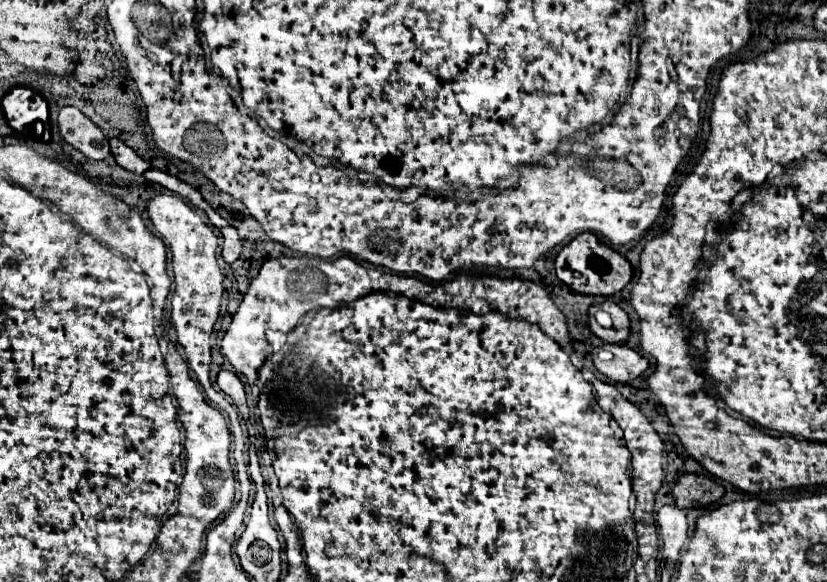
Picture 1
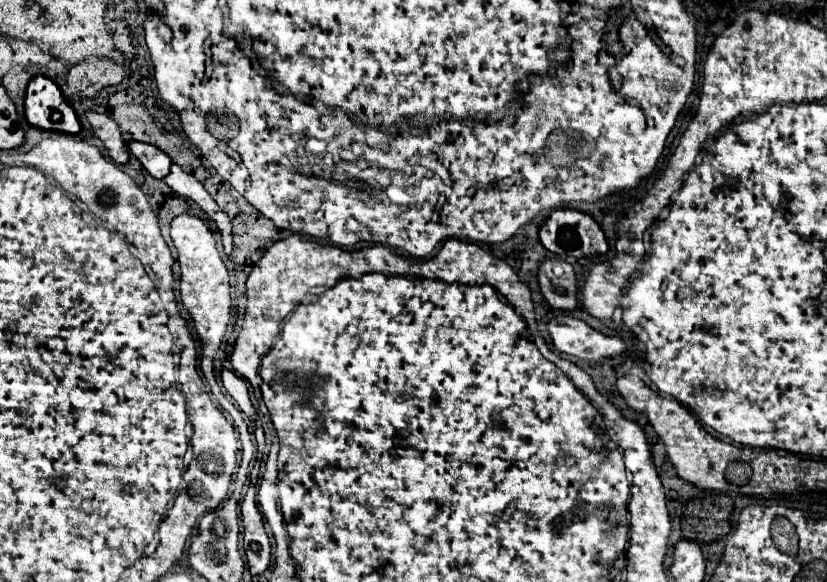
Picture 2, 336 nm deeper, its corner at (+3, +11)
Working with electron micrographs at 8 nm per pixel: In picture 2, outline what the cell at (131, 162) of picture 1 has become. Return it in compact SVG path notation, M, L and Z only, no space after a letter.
M128 142L128 150L142 162L142 166L154 176L154 178L164 178L170 168L170 158L154 144L144 144L144 142Z

